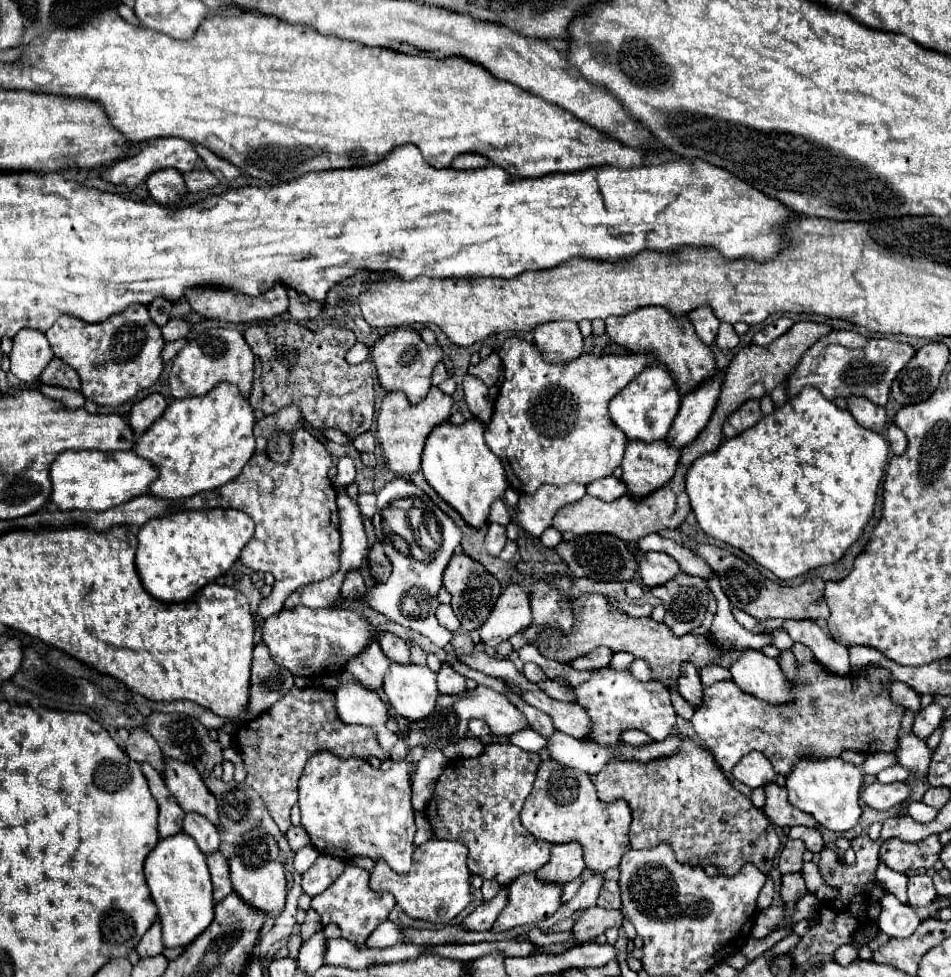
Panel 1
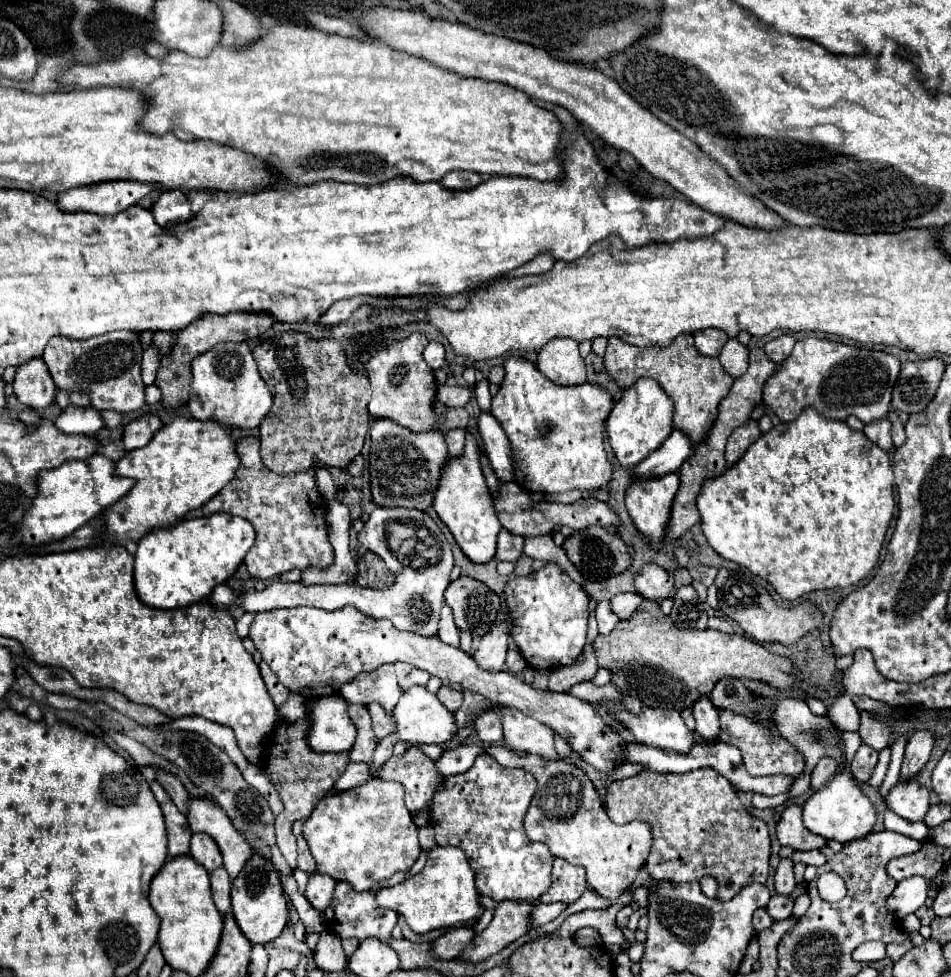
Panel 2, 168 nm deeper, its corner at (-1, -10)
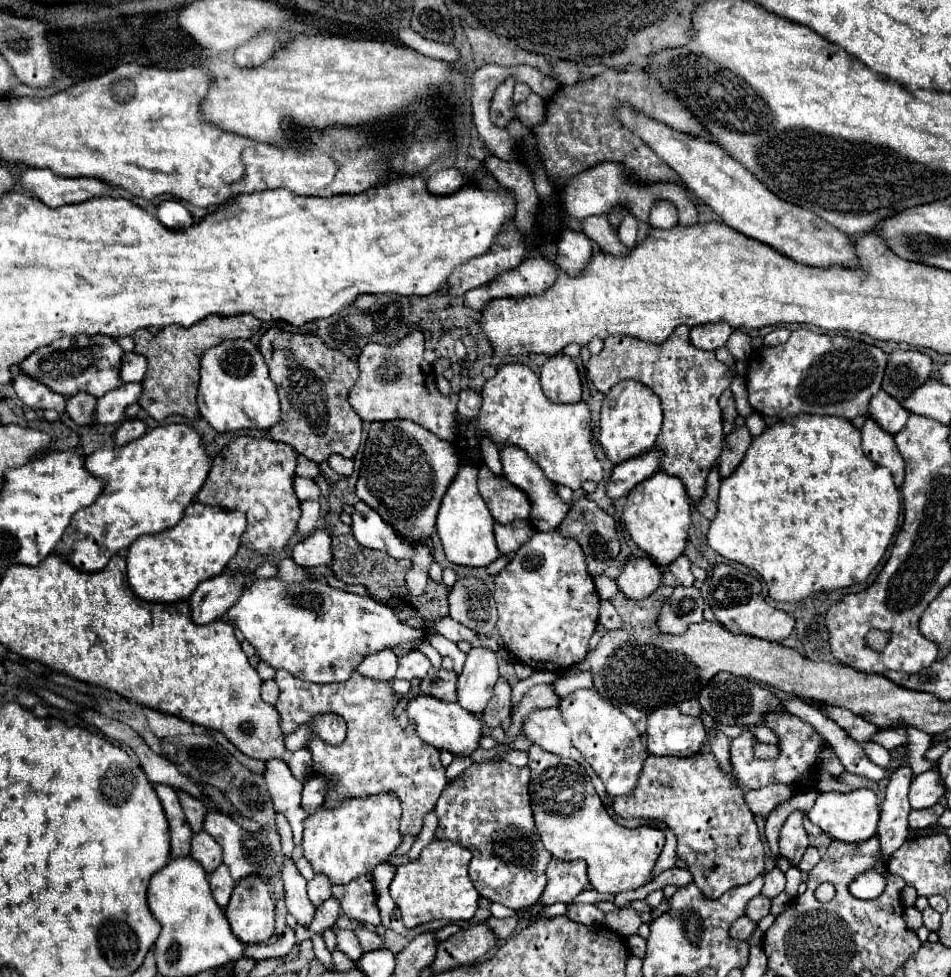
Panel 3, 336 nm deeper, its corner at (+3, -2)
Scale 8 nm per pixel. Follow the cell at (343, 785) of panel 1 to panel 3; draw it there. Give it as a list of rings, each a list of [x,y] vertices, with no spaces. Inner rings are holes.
[[[394,793],[368,795],[364,799],[350,797],[350,799],[342,799],[338,803],[338,807],[320,807],[316,813],[312,813],[304,819],[302,849],[304,849],[304,855],[312,863],[316,873],[324,873],[332,883],[344,885],[360,875],[372,873],[376,865],[384,863],[384,859],[400,847],[404,837],[400,835],[398,827],[400,827],[400,801],[396,799]]]

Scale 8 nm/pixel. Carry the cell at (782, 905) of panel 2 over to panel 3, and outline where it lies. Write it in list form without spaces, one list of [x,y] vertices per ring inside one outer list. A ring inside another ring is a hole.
[[[758,895],[754,897],[748,907],[746,907],[746,915],[752,919],[752,921],[760,921],[762,917],[766,917],[770,913],[770,903],[772,899],[766,899],[764,895]]]

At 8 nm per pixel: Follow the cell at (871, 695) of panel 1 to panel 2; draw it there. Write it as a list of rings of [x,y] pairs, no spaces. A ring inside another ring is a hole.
[[[720,709],[720,723],[722,723],[722,729],[720,729],[718,741],[734,745],[734,747],[738,747],[742,751],[744,765],[746,765],[750,775],[758,777],[758,775],[780,773],[780,775],[798,777],[804,771],[804,757],[802,757],[802,753],[798,749],[794,749],[786,739],[782,739],[776,733],[776,729],[770,727],[770,731],[768,731],[768,727],[764,727],[762,723],[756,723],[750,717],[732,713],[728,709]]]

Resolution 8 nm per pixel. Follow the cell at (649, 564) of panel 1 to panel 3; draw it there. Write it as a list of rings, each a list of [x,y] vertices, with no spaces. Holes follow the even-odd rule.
[[[650,557],[630,559],[616,583],[628,599],[644,599],[660,587],[662,571]]]

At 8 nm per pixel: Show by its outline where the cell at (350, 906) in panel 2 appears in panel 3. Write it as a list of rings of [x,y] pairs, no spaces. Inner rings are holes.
[[[372,875],[356,877],[348,885],[334,885],[332,897],[340,901],[342,913],[346,913],[350,919],[372,925],[380,923],[380,909],[376,903],[378,899],[376,899]]]

